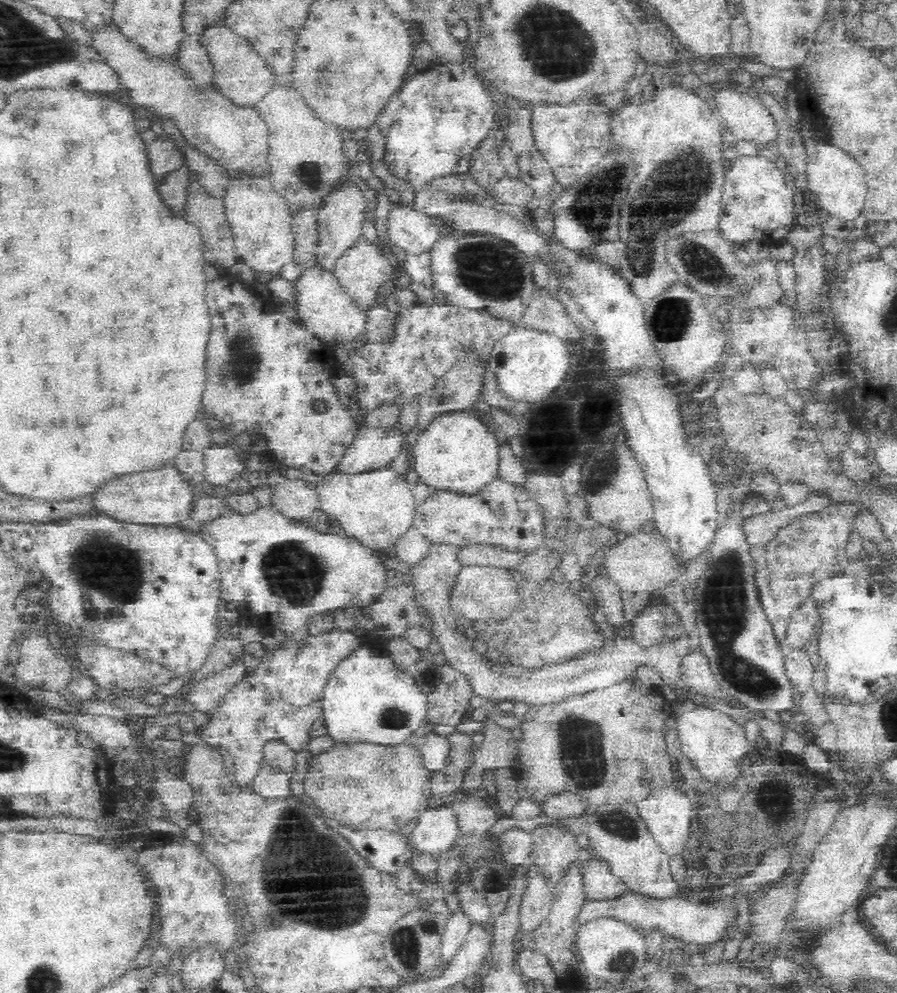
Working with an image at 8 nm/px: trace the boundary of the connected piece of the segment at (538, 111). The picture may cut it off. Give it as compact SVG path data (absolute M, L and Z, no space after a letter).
M598 96L569 103L541 102L532 108L532 132L535 148L553 169L558 190L586 177L613 147L612 116L616 109L600 102Z

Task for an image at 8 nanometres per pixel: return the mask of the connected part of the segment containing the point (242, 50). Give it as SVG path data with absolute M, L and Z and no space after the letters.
M220 22L215 23L199 37L212 63L213 85L234 104L256 108L258 102L272 90L280 78L271 71L266 61L256 54L248 40L234 34Z

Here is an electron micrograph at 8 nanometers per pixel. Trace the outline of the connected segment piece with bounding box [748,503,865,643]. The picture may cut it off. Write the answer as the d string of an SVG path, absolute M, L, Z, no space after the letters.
M860 503L832 504L820 512L806 515L806 526L804 526L804 516L800 516L789 526L780 528L768 544L750 545L748 552L754 566L752 580L760 594L763 611L772 623L776 639L781 643L786 638L790 614L812 594L812 586L824 576L843 573L844 566L851 566L851 562L848 562L850 558L847 552L844 552L844 548L854 531L854 518L864 509Z

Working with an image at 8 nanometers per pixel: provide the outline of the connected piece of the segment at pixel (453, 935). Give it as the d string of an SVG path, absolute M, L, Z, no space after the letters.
M462 910L449 914L444 934L442 935L442 946L440 948L440 960L445 967L464 944L465 938L471 929L473 922L471 918Z

